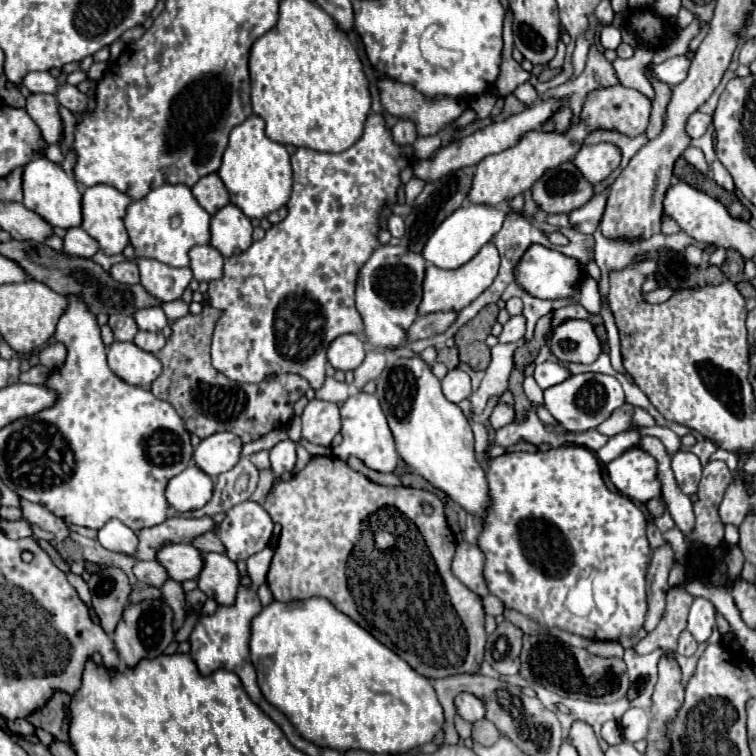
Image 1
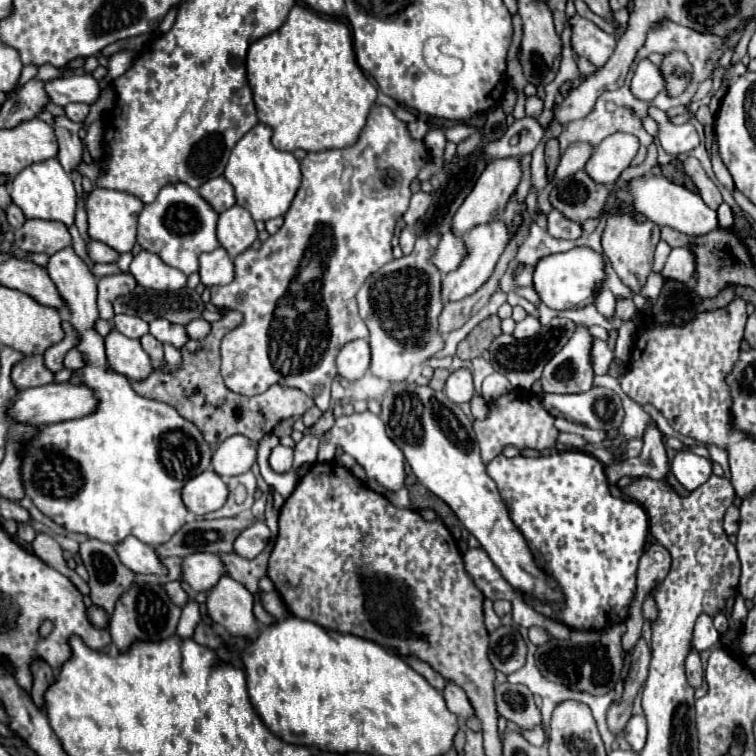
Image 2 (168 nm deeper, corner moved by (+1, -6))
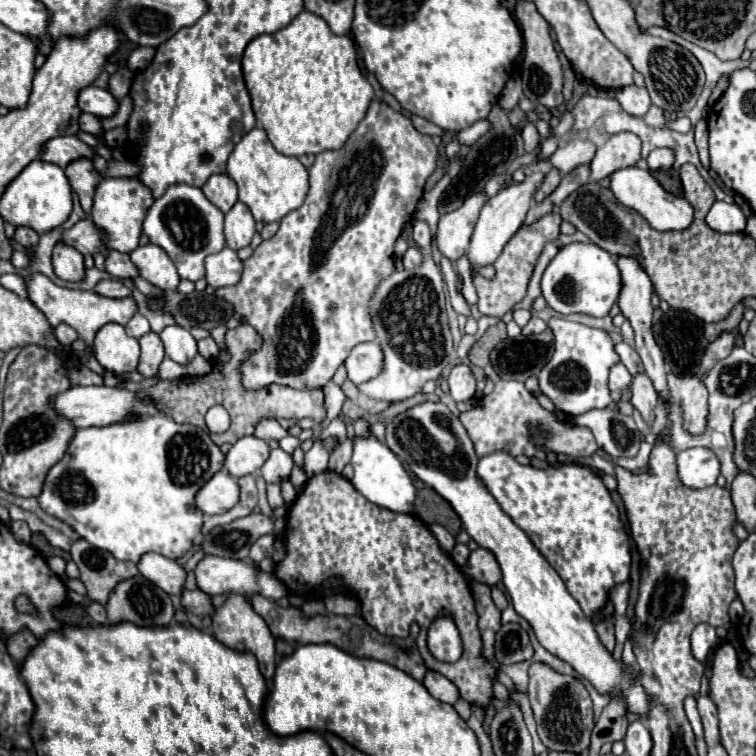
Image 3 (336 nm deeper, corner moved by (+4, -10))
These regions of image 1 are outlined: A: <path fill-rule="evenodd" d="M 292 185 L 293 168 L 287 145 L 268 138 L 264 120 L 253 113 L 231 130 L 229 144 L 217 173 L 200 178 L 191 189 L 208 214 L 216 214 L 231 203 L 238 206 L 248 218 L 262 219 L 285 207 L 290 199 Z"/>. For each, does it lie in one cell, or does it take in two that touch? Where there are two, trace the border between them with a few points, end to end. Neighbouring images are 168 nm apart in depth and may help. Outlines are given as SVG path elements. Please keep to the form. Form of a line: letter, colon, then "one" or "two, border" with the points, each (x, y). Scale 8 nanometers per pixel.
A: two, border (217, 173), (229, 193), (230, 202)

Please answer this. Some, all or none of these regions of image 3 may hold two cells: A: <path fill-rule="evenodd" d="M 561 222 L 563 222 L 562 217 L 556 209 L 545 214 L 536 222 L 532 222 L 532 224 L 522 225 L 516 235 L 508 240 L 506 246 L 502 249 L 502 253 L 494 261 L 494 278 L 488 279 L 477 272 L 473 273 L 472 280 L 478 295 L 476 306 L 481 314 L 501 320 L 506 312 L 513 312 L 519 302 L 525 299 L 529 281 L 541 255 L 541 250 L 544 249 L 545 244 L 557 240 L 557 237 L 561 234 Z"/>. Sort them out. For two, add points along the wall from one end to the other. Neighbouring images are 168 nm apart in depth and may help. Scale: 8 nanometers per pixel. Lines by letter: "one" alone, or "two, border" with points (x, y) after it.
A: one

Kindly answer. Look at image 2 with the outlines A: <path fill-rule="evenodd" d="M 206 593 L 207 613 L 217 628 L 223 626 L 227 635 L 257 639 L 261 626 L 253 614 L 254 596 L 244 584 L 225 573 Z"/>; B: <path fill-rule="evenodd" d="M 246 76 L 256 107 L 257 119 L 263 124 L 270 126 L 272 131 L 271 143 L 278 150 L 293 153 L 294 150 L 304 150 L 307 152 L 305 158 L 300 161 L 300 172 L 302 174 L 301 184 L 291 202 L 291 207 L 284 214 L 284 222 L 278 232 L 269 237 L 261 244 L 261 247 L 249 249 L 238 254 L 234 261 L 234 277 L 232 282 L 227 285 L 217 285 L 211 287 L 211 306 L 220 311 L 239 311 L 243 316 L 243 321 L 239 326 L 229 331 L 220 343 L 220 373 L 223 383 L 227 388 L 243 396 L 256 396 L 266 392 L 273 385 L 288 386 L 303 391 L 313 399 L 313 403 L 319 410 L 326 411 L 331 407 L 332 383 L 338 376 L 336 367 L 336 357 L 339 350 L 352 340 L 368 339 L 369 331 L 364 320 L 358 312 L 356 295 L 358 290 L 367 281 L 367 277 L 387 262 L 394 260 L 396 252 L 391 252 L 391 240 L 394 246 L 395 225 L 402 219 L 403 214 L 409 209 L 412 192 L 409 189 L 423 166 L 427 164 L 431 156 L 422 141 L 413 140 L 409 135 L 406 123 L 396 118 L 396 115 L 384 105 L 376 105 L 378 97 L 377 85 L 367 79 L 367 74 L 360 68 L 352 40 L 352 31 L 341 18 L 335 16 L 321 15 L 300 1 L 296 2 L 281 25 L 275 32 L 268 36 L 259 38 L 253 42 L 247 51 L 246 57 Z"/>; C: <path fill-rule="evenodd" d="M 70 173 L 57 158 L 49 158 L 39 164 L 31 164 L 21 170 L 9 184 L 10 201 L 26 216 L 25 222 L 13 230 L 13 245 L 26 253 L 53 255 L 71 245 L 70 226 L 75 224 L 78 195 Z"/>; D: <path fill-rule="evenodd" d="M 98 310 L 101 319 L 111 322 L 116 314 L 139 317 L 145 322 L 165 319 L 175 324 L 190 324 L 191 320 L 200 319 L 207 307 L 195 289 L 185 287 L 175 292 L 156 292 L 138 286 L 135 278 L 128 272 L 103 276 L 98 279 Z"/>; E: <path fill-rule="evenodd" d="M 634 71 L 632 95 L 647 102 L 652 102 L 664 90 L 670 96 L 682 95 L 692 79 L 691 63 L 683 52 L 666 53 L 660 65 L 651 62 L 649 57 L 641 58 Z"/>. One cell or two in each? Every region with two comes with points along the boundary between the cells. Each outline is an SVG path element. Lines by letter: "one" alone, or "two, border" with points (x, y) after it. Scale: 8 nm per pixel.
A: one
B: two, border (375, 104), (370, 109), (353, 145), (307, 153)
C: two, border (26, 219), (34, 217), (56, 220), (63, 223), (67, 229)
D: two, border (137, 286), (111, 303), (111, 308), (115, 315)
E: two, border (660, 65), (659, 69), (662, 72), (665, 89)

